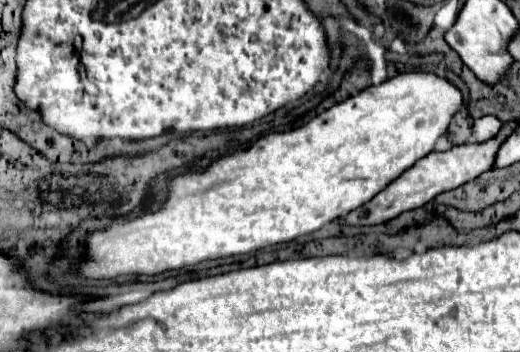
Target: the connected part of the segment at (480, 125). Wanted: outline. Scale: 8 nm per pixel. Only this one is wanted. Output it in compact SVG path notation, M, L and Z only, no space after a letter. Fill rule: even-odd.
M484 116L484 118L478 118L476 124L474 124L474 138L476 142L484 142L484 140L490 140L492 136L496 136L496 132L502 128L502 122L500 118L494 118L494 116Z

